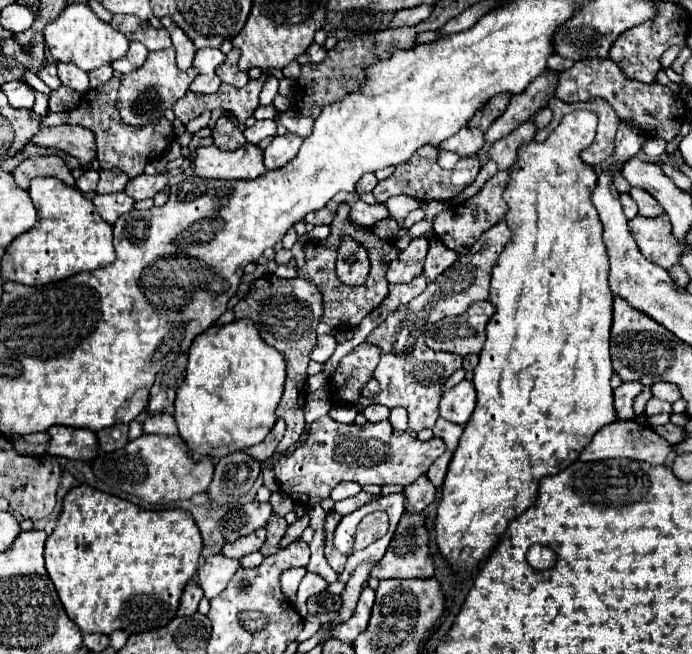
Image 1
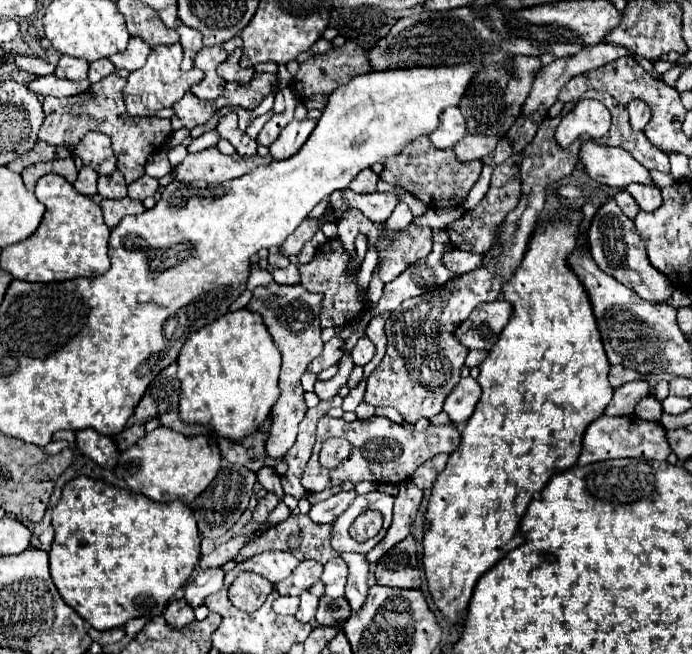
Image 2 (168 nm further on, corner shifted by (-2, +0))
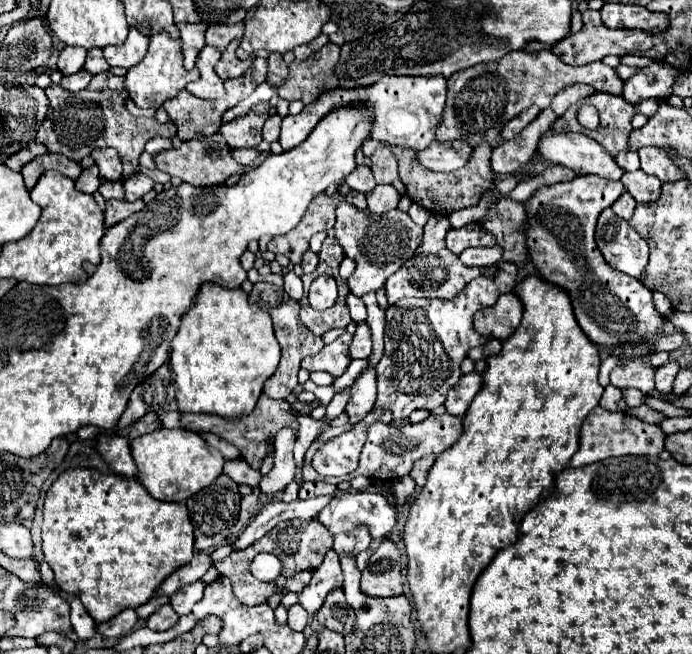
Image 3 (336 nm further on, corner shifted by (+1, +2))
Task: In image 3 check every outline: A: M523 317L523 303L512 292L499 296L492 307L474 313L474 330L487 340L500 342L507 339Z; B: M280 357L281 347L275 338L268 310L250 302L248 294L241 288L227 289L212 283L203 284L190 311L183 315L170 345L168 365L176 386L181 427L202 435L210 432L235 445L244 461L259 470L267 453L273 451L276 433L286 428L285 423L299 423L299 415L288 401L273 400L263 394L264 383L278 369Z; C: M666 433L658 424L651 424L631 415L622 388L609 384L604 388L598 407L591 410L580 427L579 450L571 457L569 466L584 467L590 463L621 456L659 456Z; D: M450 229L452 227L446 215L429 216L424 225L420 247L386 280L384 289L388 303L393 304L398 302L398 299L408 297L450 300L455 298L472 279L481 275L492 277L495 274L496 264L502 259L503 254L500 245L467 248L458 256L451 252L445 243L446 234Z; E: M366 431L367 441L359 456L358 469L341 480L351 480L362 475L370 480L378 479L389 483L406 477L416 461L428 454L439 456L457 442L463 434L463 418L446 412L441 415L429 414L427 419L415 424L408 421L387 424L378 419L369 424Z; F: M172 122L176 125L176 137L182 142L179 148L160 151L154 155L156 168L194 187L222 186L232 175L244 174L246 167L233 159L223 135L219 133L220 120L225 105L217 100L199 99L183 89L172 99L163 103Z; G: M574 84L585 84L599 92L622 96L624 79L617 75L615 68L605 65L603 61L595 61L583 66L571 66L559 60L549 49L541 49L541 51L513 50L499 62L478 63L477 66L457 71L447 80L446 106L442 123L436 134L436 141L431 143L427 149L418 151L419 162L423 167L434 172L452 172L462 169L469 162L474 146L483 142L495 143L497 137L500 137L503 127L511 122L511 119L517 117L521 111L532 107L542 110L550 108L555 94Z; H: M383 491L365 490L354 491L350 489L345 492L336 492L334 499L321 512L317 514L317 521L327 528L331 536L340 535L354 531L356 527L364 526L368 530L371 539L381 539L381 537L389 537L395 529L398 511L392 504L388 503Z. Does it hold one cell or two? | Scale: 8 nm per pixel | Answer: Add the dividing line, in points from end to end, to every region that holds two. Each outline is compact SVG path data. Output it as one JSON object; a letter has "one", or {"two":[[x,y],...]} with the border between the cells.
{"A":"one","B":{"two":[[262,393],[254,409],[244,417],[226,420],[209,413],[183,412],[181,414]]},"C":{"two":[[599,406],[607,410],[627,412]]},"D":{"two":[[459,256],[468,266],[495,265]]},"E":"one","F":{"two":[[218,132],[210,135],[199,135],[182,142]]},"G":{"two":[[436,140],[446,141],[461,138],[474,145]]},"H":"one"}

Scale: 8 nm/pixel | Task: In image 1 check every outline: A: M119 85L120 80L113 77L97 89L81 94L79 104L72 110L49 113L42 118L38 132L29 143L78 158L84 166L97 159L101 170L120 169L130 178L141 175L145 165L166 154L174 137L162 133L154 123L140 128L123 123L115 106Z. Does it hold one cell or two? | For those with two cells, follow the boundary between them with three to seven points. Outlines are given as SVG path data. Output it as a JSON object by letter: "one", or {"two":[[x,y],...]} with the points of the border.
{"A":{"two":[[40,128],[48,125],[64,124],[78,125],[86,128],[94,137],[96,158]]}}

